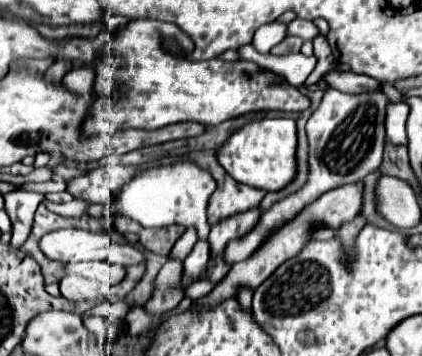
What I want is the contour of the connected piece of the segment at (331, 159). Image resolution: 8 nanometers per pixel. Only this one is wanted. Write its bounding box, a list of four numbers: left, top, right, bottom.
[225,89,389,265]

